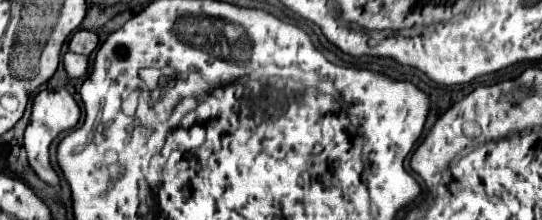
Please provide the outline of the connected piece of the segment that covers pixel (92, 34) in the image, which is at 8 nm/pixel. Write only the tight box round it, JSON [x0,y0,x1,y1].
[68,29,98,55]

